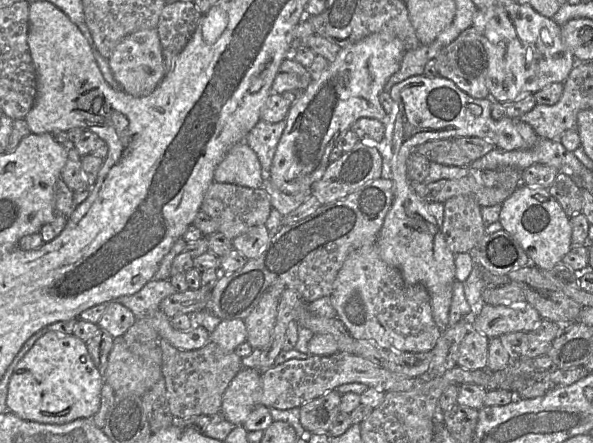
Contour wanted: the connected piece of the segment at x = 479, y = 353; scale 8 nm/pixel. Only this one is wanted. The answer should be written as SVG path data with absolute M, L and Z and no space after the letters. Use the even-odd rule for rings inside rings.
M471 329L460 343L457 365L466 370L487 368L489 338Z

